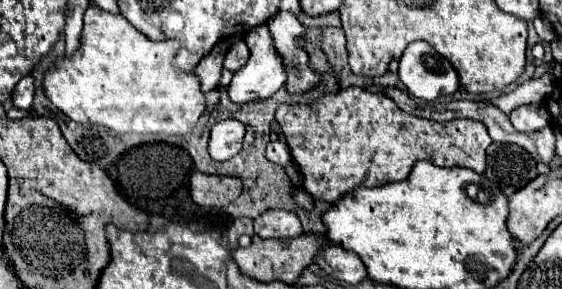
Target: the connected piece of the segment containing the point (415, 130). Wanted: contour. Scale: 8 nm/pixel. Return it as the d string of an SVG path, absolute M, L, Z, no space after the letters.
M341 88L331 94L323 94L315 102L281 104L275 114L281 124L285 142L291 150L293 162L303 176L303 188L315 198L335 204L347 192L355 192L361 186L385 186L391 182L401 182L409 176L411 168L419 160L429 160L435 166L463 166L477 174L485 172L485 150L491 144L487 128L479 120L463 118L451 122L435 122L411 116L397 108L397 104L379 92L367 92L363 88Z

